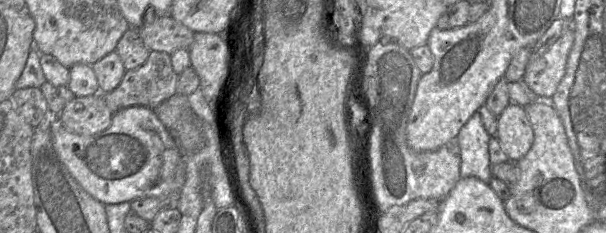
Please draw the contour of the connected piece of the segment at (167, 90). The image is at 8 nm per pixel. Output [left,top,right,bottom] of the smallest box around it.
[102,51,178,113]

